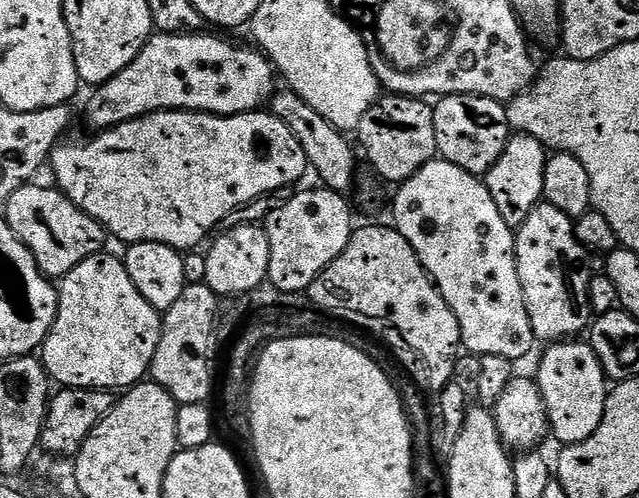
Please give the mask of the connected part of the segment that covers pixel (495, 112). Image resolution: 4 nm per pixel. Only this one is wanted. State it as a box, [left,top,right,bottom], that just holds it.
[433,94,513,178]

